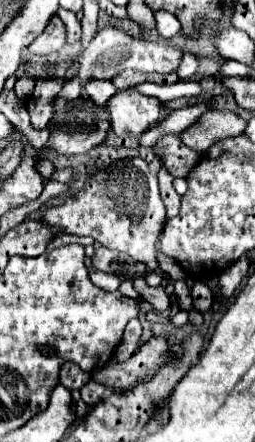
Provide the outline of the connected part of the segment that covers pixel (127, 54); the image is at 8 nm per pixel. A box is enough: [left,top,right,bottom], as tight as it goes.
[53,28,181,104]

